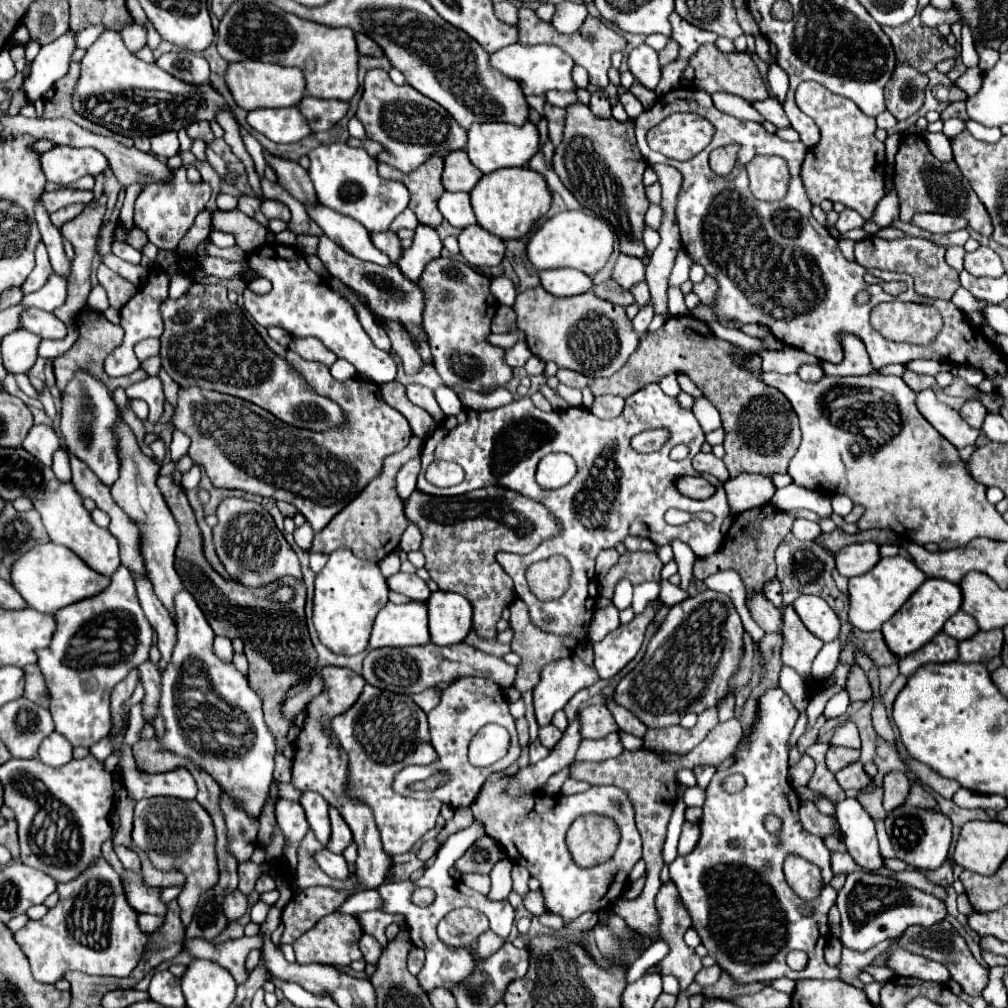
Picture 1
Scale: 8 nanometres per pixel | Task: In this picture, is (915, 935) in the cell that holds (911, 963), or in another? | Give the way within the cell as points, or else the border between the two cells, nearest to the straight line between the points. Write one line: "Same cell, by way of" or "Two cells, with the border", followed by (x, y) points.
Two cells, with the border (891, 949), (902, 947), (904, 950), (912, 951), (914, 954), (941, 962), (950, 971), (951, 978)

